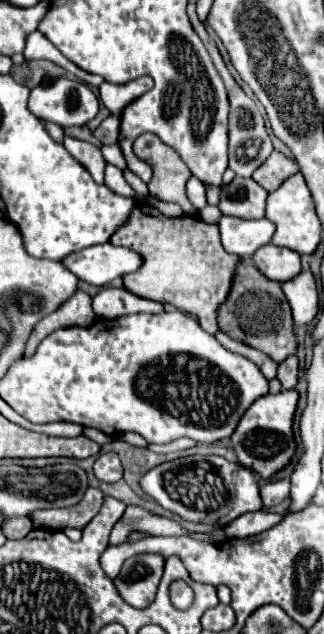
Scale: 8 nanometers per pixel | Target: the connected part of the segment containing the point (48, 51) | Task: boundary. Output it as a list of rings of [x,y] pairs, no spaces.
[[[36,30],[28,36],[26,42],[26,50],[24,50],[26,60],[48,60],[59,66],[62,66],[66,72],[78,76],[82,82],[90,84],[90,86],[100,86],[104,82],[102,76],[96,74],[88,74],[82,68],[78,68],[74,62],[70,62],[66,56],[62,56],[56,48],[52,48],[52,42],[48,40],[40,31]]]

